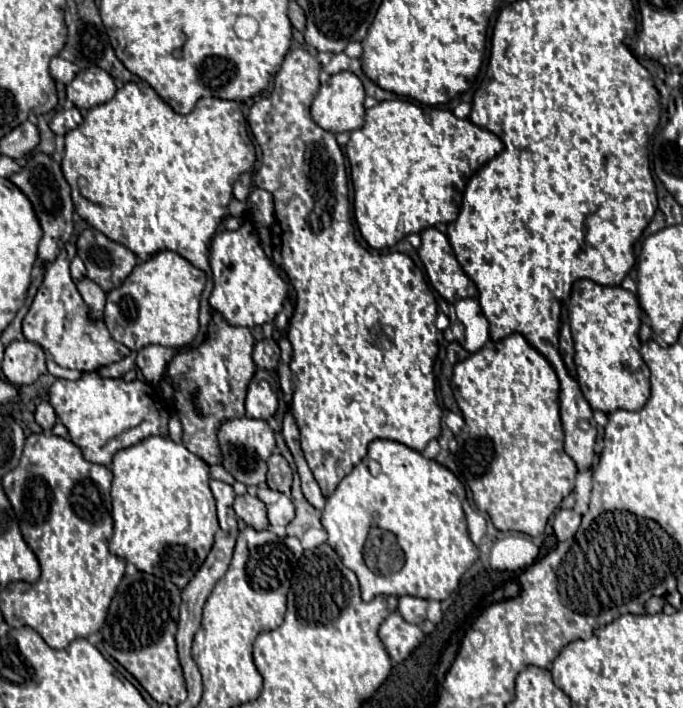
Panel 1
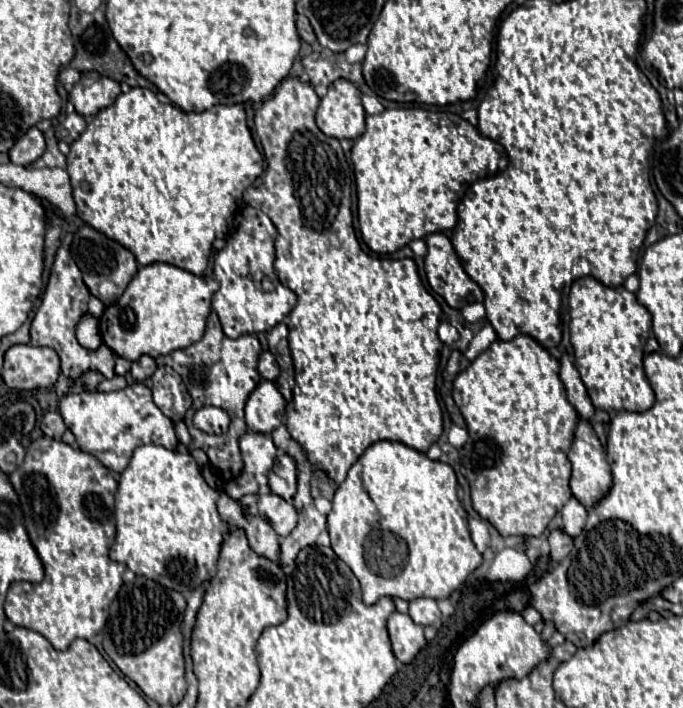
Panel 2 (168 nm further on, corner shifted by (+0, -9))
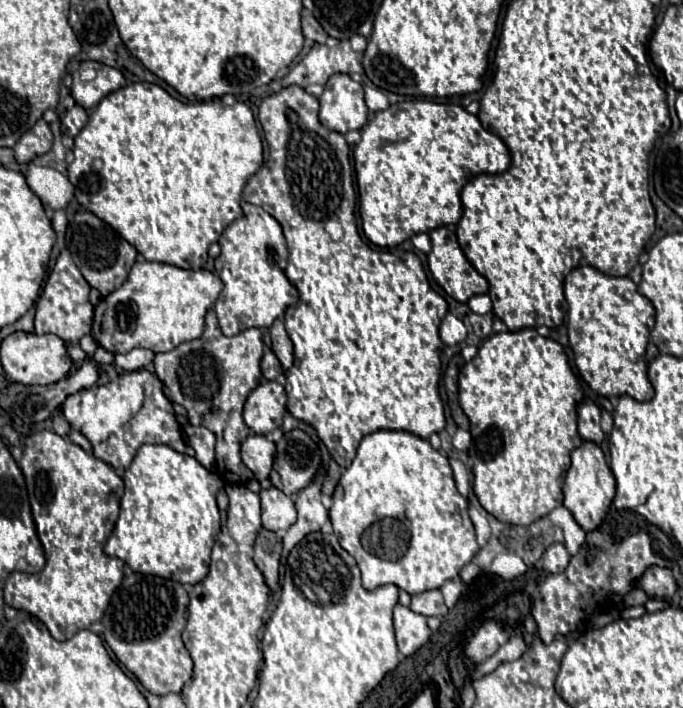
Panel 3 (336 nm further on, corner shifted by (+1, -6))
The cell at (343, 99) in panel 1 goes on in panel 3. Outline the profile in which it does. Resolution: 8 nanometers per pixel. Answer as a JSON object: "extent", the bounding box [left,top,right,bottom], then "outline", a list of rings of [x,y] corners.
{"extent":[320,74,368,134],"outline":[[[334,74],[320,96],[320,122],[328,130],[346,134],[360,130],[368,120],[364,88],[348,74]]]}

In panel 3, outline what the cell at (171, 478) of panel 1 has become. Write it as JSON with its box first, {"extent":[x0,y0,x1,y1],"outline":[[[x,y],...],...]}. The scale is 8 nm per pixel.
{"extent":[104,444,224,586],"outline":[[[142,444],[124,476],[124,496],[120,502],[120,518],[104,550],[112,558],[124,560],[134,572],[152,574],[180,584],[194,586],[206,578],[210,568],[210,552],[214,538],[220,530],[220,512],[216,508],[216,494],[224,488],[224,482],[208,472],[198,460],[188,454],[180,454],[164,444]]]}

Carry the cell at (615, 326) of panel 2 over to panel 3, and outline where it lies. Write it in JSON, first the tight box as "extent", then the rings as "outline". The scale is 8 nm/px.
{"extent":[564,266,654,402],"outline":[[[592,266],[574,268],[564,282],[568,300],[568,339],[582,380],[600,396],[632,396],[648,402],[654,388],[646,374],[646,344],[654,326],[654,306],[638,294],[630,278],[614,278]]]}

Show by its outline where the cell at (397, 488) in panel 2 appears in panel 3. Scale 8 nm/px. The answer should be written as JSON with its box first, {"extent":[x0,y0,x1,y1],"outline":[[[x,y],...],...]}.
{"extent":[330,430,480,596],"outline":[[[378,430],[360,442],[356,458],[334,490],[330,520],[340,546],[358,562],[366,590],[384,584],[396,584],[410,596],[436,590],[446,580],[456,578],[480,550],[468,518],[468,502],[456,490],[448,458],[434,450],[428,440],[410,432]]]}

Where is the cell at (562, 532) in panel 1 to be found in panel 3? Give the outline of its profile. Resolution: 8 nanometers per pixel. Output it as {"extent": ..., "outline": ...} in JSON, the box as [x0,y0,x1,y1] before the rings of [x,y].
{"extent":[544,542,570,572],"outline":[[[554,542],[544,552],[544,568],[550,572],[562,572],[568,566],[570,554],[562,542]]]}

